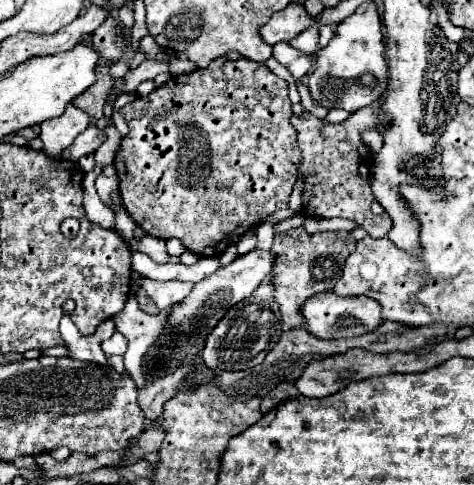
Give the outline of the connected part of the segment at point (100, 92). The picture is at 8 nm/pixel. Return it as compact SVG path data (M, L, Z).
M98 64L94 72L96 72L96 82L86 92L82 92L80 96L74 98L74 106L80 108L82 112L90 114L90 118L98 120L104 116L102 108L114 86L114 80L108 74L108 64Z

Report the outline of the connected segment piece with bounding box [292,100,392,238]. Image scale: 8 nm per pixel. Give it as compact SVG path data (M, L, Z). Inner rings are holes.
M382 100L374 102L372 106L360 108L348 120L340 124L326 124L324 120L316 118L308 110L292 118L292 126L298 132L298 148L302 152L300 174L304 174L302 176L304 212L310 216L320 216L320 218L354 220L372 238L384 238L392 226L390 216L374 216L370 212L370 204L374 202L374 196L368 184L370 168L366 168L370 160L368 158L370 152L360 138L364 130L376 126L376 114L380 110L380 104Z

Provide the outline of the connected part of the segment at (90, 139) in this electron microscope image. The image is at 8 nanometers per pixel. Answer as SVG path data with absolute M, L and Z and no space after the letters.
M90 124L90 126L88 126L88 128L86 128L86 130L84 130L84 132L82 132L74 142L72 142L72 146L64 150L62 158L64 158L64 160L78 162L78 158L80 158L80 156L96 152L104 140L106 140L104 130L100 130L98 126Z

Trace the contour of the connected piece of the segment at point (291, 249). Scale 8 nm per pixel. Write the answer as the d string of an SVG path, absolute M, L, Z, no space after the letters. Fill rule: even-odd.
M292 228L288 232L274 236L274 244L270 248L270 252L274 254L274 270L272 270L274 300L278 302L282 322L286 326L304 328L300 306L312 294L332 290L332 284L336 284L336 280L342 274L344 260L354 248L356 248L356 240L346 230L308 234L304 228Z

